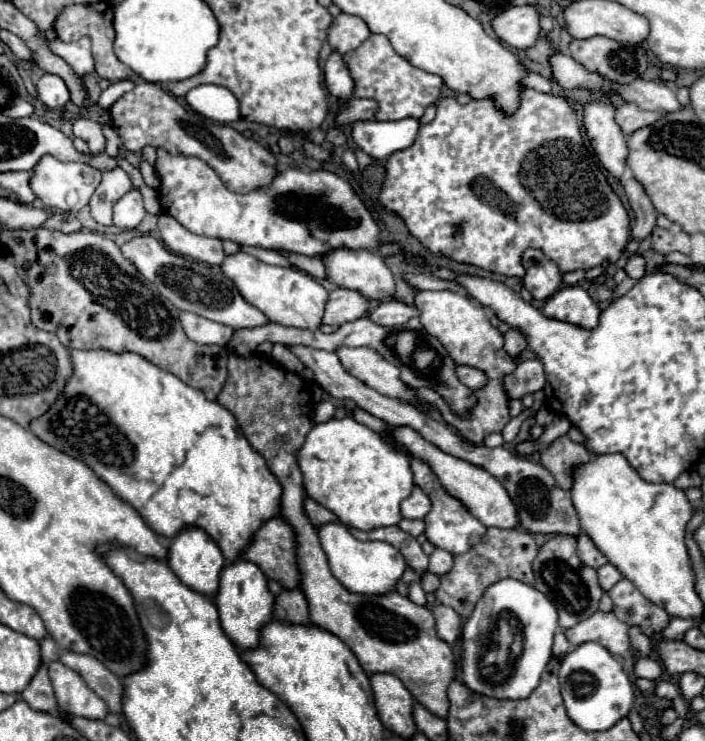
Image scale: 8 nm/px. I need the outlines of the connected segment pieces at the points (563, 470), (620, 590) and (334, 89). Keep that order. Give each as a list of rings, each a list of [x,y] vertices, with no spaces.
[[[561,435],[541,453],[541,463],[553,473],[559,487],[563,489],[571,487],[571,469],[575,465],[587,463],[589,459],[591,453],[585,449],[585,445],[571,441],[569,435]]]
[[[621,579],[609,591],[609,597],[613,599],[613,613],[627,625],[639,627],[645,635],[649,635],[649,639],[653,639],[651,635],[657,635],[671,621],[671,617],[663,609],[643,597],[627,579]]]
[[[333,51],[331,57],[327,59],[323,73],[325,73],[325,87],[327,87],[327,91],[331,95],[335,95],[335,97],[339,97],[343,101],[351,97],[353,79],[349,77],[349,71],[347,71],[347,67],[343,63],[343,57],[337,51]]]

